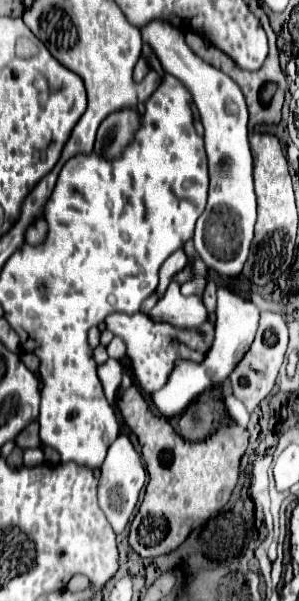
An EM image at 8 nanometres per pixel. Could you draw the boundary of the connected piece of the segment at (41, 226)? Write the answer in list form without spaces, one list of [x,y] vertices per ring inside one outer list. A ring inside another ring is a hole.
[[[37,219],[25,233],[25,241],[29,245],[41,245],[47,239],[47,221],[45,219]]]

